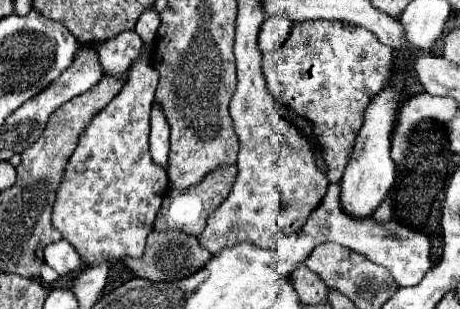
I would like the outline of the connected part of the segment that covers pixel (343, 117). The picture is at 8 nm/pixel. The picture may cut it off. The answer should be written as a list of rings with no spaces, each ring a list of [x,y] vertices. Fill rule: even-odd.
[[[323,19],[303,21],[293,23],[287,41],[277,51],[263,55],[263,75],[279,103],[313,123],[327,165],[325,175],[337,183],[353,151],[367,105],[393,79],[393,49],[357,25]]]

